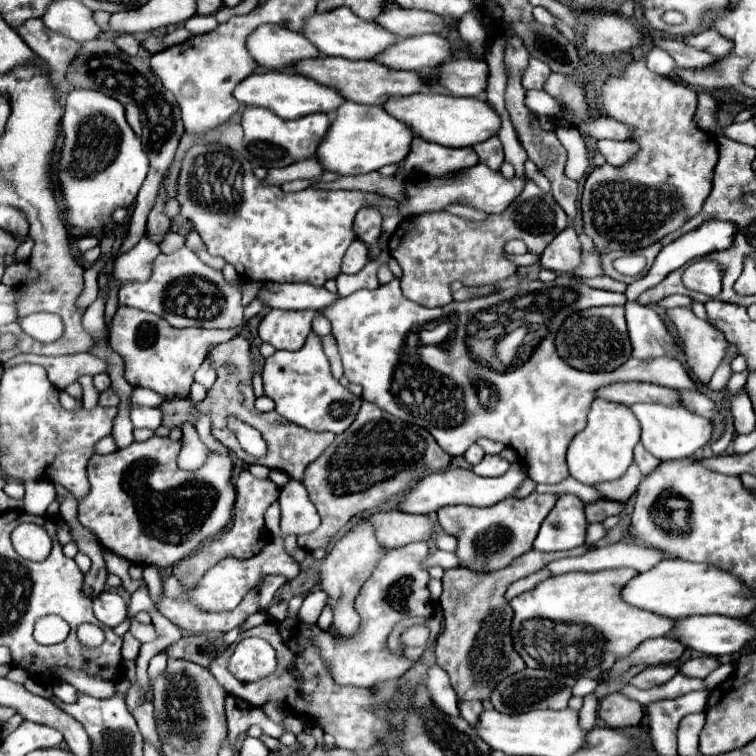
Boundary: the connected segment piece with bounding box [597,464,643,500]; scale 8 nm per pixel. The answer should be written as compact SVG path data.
M633 464L629 466L629 470L625 472L625 476L621 476L617 482L605 482L605 486L597 486L597 490L607 498L607 500L629 500L631 494L637 490L637 486L641 484L641 470Z

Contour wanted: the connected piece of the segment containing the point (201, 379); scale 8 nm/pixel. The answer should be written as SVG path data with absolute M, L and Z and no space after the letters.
M209 346L209 348L207 348L205 362L201 364L201 368L199 368L197 374L195 374L195 382L203 384L207 390L213 386L213 382L215 382L215 378L217 378L217 372L215 372L215 368L213 368L213 364L211 364L211 356L209 356L213 348L215 348L215 346Z

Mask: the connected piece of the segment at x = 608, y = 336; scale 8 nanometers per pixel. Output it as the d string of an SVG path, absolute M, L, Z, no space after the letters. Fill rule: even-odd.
M601 306L573 312L555 336L557 354L575 370L583 372L613 372L631 356L631 342L625 326L623 306Z

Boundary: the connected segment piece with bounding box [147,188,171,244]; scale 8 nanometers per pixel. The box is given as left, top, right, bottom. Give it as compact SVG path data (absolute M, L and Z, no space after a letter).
M161 188L159 190L159 198L157 198L157 206L153 206L151 214L149 214L149 220L147 220L147 232L149 232L149 240L161 244L169 232L169 226L171 226L171 220L167 216L163 216L163 206L167 202L167 196L165 196L165 190Z

